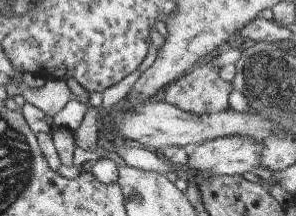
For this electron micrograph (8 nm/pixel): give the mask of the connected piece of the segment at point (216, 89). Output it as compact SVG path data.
M203 61L163 90L165 100L193 114L218 113L229 108L233 84L219 77L219 68Z

